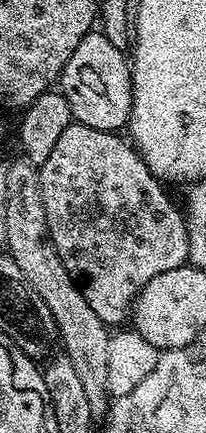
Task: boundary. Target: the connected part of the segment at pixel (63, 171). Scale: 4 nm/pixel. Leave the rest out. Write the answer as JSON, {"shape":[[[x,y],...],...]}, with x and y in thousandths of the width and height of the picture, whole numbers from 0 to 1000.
{"shape":[[[340,284],[306,303],[306,312],[286,312],[286,330],[267,330],[248,358],[228,358],[218,374],[189,383],[209,478],[238,508],[238,543],[257,550],[257,568],[277,573],[286,598],[306,598],[335,628],[383,642],[393,679],[413,684],[422,700],[442,700],[442,718],[461,718],[461,727],[481,727],[481,737],[500,737],[500,746],[534,755],[563,755],[602,732],[612,739],[631,730],[665,674],[714,654],[733,654],[733,644],[752,644],[752,635],[791,635],[791,626],[864,621],[917,598],[917,545],[898,522],[893,490],[864,476],[859,483],[840,476],[835,460],[801,448],[806,430],[767,418],[762,406],[723,393],[660,342],[602,314],[592,316],[563,305],[524,307],[481,303],[461,293]]]}

